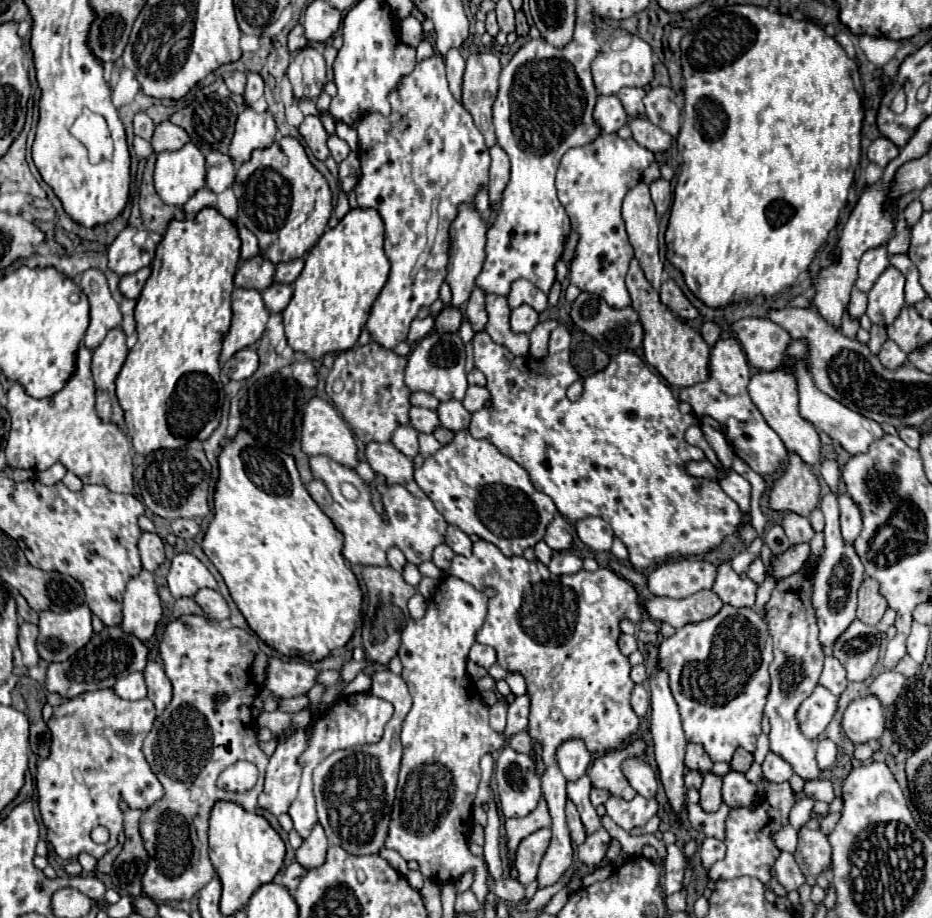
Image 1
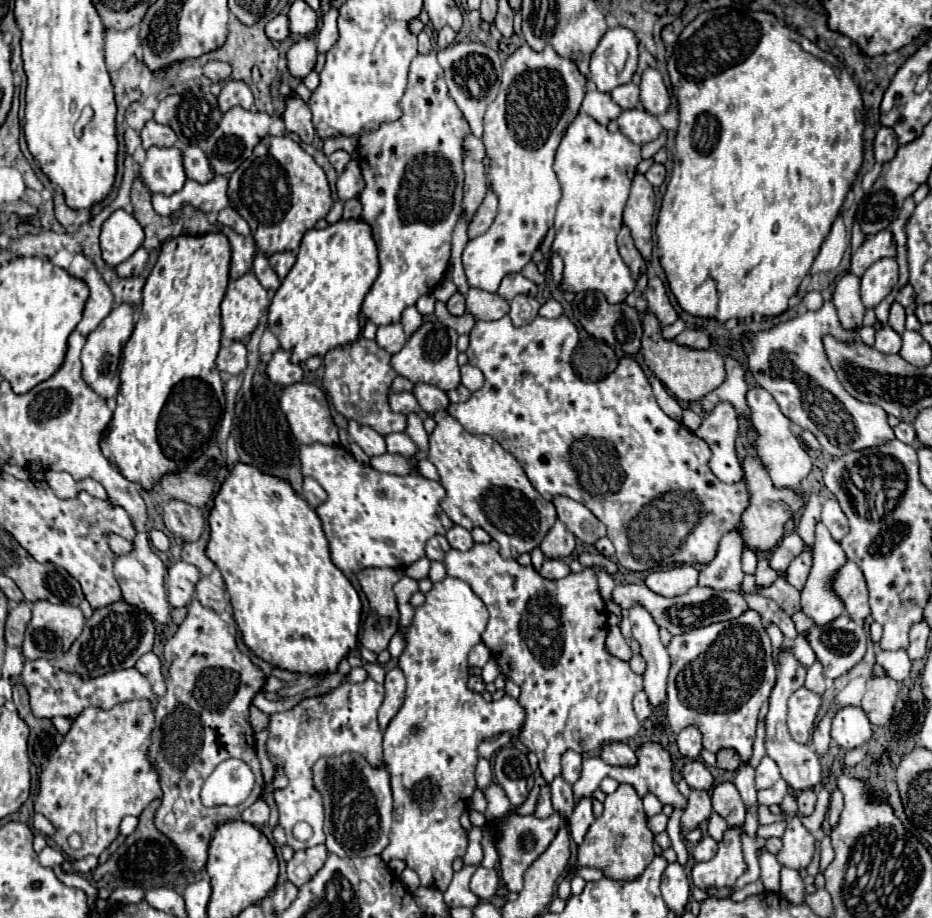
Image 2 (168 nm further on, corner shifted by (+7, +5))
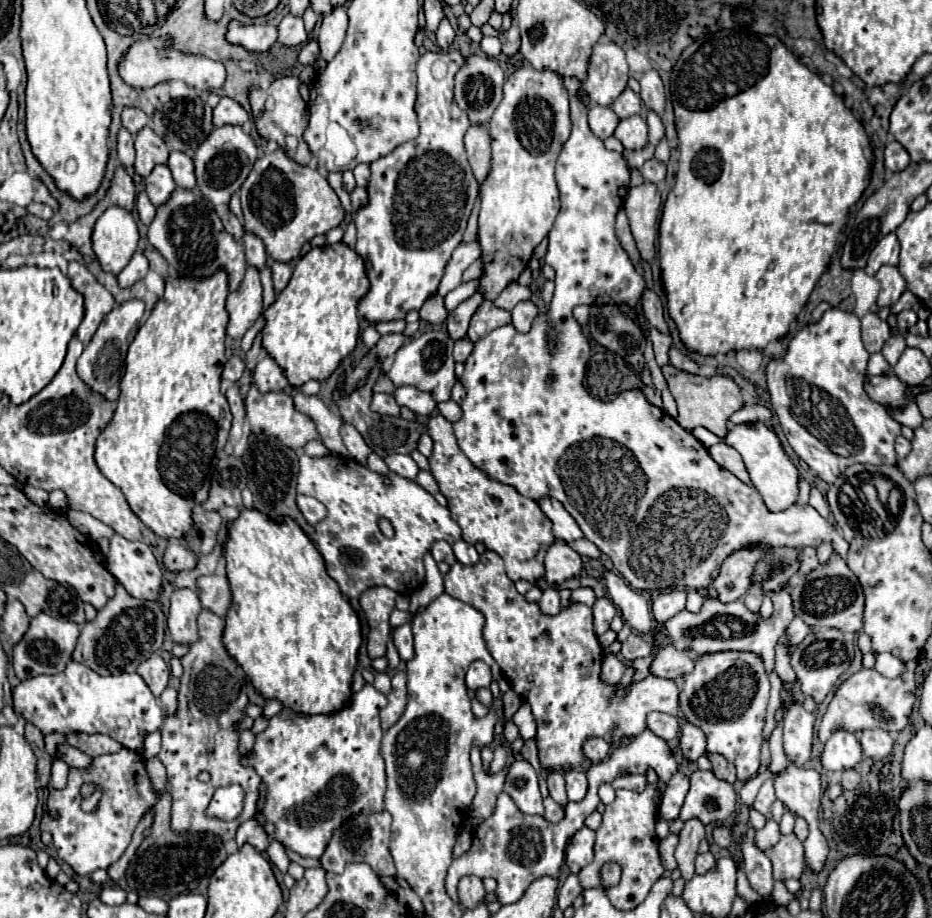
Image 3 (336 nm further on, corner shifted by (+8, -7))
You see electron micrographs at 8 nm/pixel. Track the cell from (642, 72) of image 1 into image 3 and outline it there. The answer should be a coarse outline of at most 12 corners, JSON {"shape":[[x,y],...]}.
{"shape":[[597,43],[583,91],[611,105],[627,87],[625,51]]}

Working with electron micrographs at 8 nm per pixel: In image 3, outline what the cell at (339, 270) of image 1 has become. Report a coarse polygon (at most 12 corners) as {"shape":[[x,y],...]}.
{"shape":[[313,247],[263,311],[293,387],[329,379],[359,337],[365,263]]}

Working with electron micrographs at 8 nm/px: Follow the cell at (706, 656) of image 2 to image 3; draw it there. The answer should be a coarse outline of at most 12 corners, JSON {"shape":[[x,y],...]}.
{"shape":[[707,653],[681,681],[687,721],[747,781],[769,679],[753,653]]}

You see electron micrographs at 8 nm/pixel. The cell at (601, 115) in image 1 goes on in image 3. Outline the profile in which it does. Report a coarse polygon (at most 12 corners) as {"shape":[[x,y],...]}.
{"shape":[[591,105],[589,127],[599,139],[611,137],[619,117],[611,107]]}

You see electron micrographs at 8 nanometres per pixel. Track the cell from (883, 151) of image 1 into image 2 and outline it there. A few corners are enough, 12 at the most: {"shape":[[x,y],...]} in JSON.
{"shape":[[882,127],[874,139],[874,159],[886,163],[896,155],[892,129]]}

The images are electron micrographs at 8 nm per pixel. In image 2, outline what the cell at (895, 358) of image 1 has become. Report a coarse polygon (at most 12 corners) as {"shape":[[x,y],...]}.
{"shape":[[882,327],[876,331],[874,347],[880,353],[898,353],[900,335]]}

